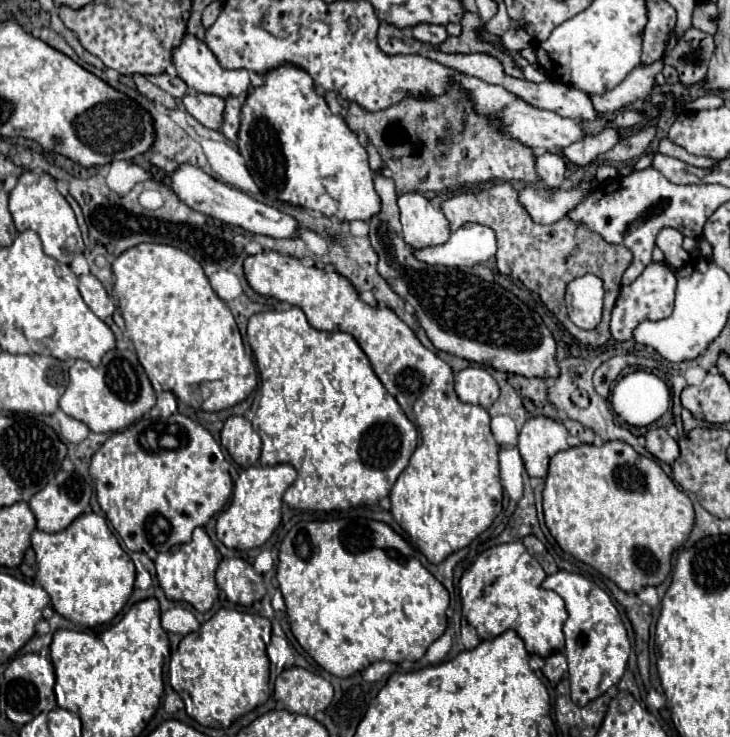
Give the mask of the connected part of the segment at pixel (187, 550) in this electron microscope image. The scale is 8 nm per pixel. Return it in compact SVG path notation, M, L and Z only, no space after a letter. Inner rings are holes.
M195 528L193 540L189 544L181 544L175 554L161 552L155 558L157 578L159 578L161 588L165 590L165 596L169 600L173 600L173 602L189 602L197 612L207 612L213 606L213 602L215 602L215 598L219 594L219 588L215 584L217 564L219 564L217 548L213 546L211 538L207 536L207 532L203 528ZM175 556L181 556L179 562L183 562L183 566L175 564L177 562Z

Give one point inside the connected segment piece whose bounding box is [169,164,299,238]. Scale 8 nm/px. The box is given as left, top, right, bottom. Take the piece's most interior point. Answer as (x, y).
(205, 194)

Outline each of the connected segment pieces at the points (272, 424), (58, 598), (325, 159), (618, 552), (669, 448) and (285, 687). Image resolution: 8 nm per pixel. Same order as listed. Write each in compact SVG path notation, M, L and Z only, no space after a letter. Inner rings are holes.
M293 306L285 312L277 312L277 310L271 310L271 312L259 312L259 314L253 314L249 318L247 325L247 340L253 348L253 354L255 354L255 360L257 360L257 368L259 368L259 374L261 374L261 388L257 390L255 394L255 402L247 414L247 418L251 420L255 432L261 436L262 448L261 448L261 464L279 464L279 462L285 462L285 464L291 464L295 470L297 470L297 480L293 482L293 486L283 494L283 502L291 508L297 508L297 510L323 510L323 512L329 512L329 510L343 510L343 508L349 508L349 506L359 506L359 504L377 504L383 496L389 494L389 490L393 488L395 480L399 478L399 474L405 470L405 466L409 464L409 458L417 446L417 430L415 426L409 422L409 418L405 416L405 412L401 410L401 406L397 404L397 400L383 388L381 380L375 376L371 364L369 364L369 358L367 354L361 350L361 346L357 344L357 340L347 334L347 332L321 332L321 330L315 330L309 322L307 322L307 316L301 308Z
M93 512L81 514L71 526L67 526L61 532L47 534L41 530L33 530L31 534L31 546L37 554L37 582L45 588L45 592L51 596L51 606L67 620L83 626L97 626L111 622L125 606L133 592L135 582L135 564L127 556L127 552L119 546L115 534L109 530L109 524L103 516L97 516Z
M279 64L271 70L267 70L263 74L263 84L257 86L257 88L251 88L247 92L247 98L243 102L243 108L241 108L241 126L239 126L239 134L237 134L237 148L241 152L241 156L245 158L247 162L247 168L255 180L255 184L261 188L261 192L265 194L267 200L271 202L289 202L293 206L301 206L305 210L317 210L325 216L337 216L339 220L369 220L371 216L375 216L381 208L379 204L379 196L375 192L375 186L373 186L373 170L369 168L369 162L367 162L367 150L365 146L357 140L357 134L347 126L345 118L341 114L333 114L325 102L325 98L317 92L315 84L313 84L313 78L299 66L293 66L293 64Z
M605 442L603 446L581 444L555 454L543 488L545 524L563 552L593 566L611 578L621 590L637 594L643 586L661 584L671 570L673 552L685 544L693 528L693 504L689 496L647 456L637 454L625 442Z
M651 428L647 434L645 434L645 448L661 462L667 462L667 464L673 464L675 458L679 456L679 446L677 442L667 434L665 428Z
M287 668L275 680L275 700L279 700L285 710L305 716L315 716L315 712L325 710L333 700L333 686L305 668Z

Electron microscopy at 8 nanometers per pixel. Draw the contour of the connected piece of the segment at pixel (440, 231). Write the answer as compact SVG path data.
M405 192L399 196L403 238L411 248L437 246L449 240L451 228L445 214L419 192Z

